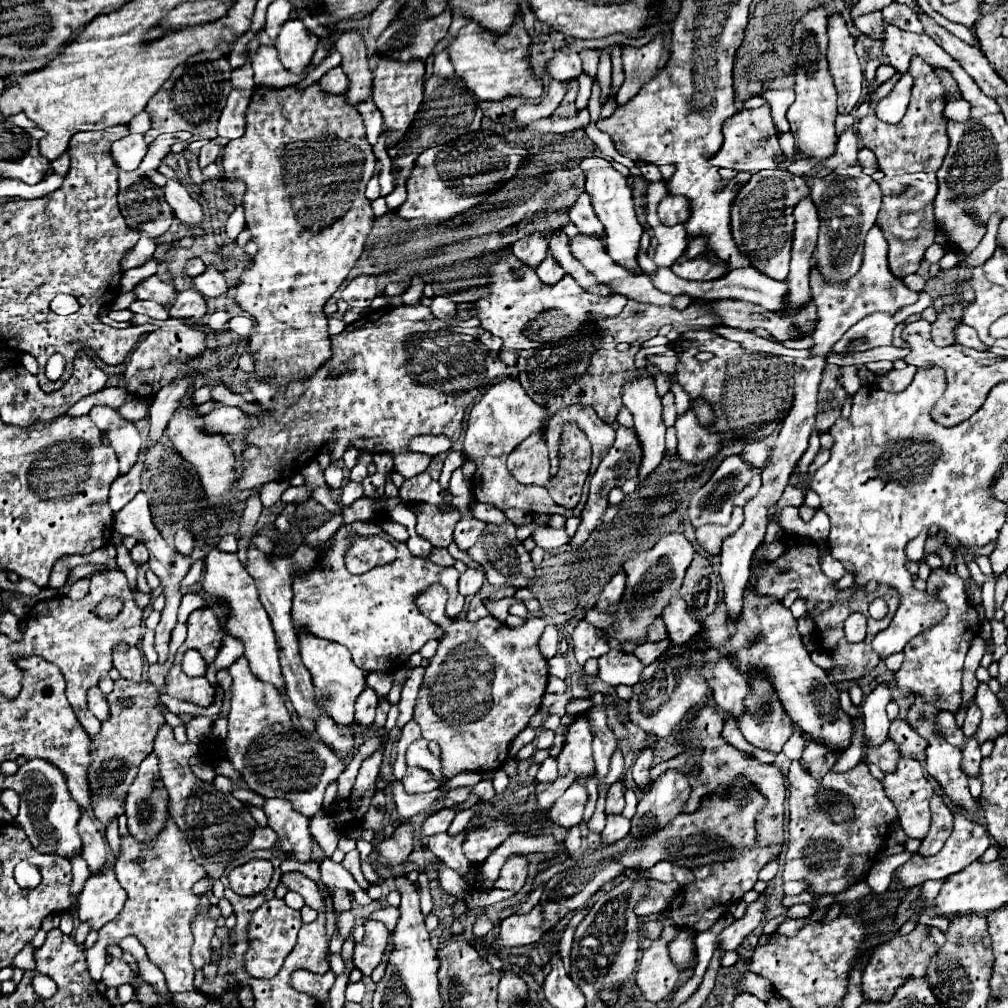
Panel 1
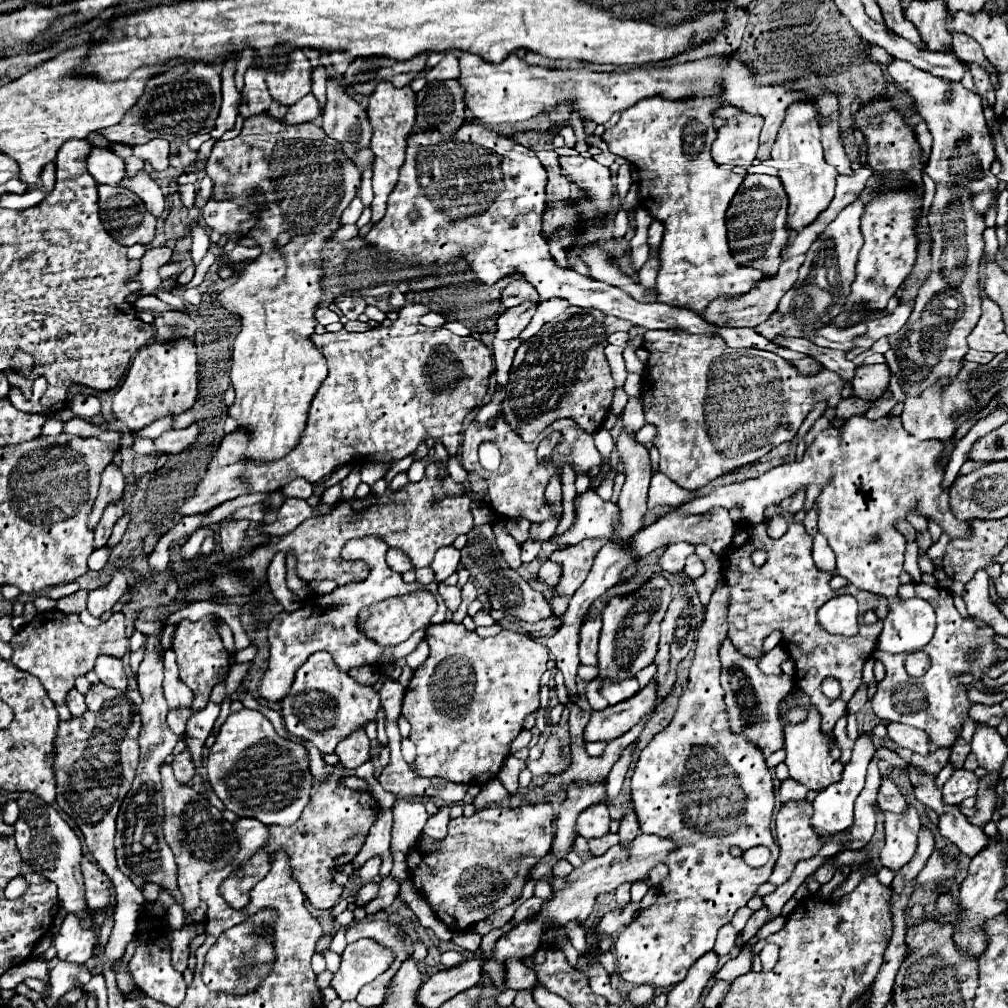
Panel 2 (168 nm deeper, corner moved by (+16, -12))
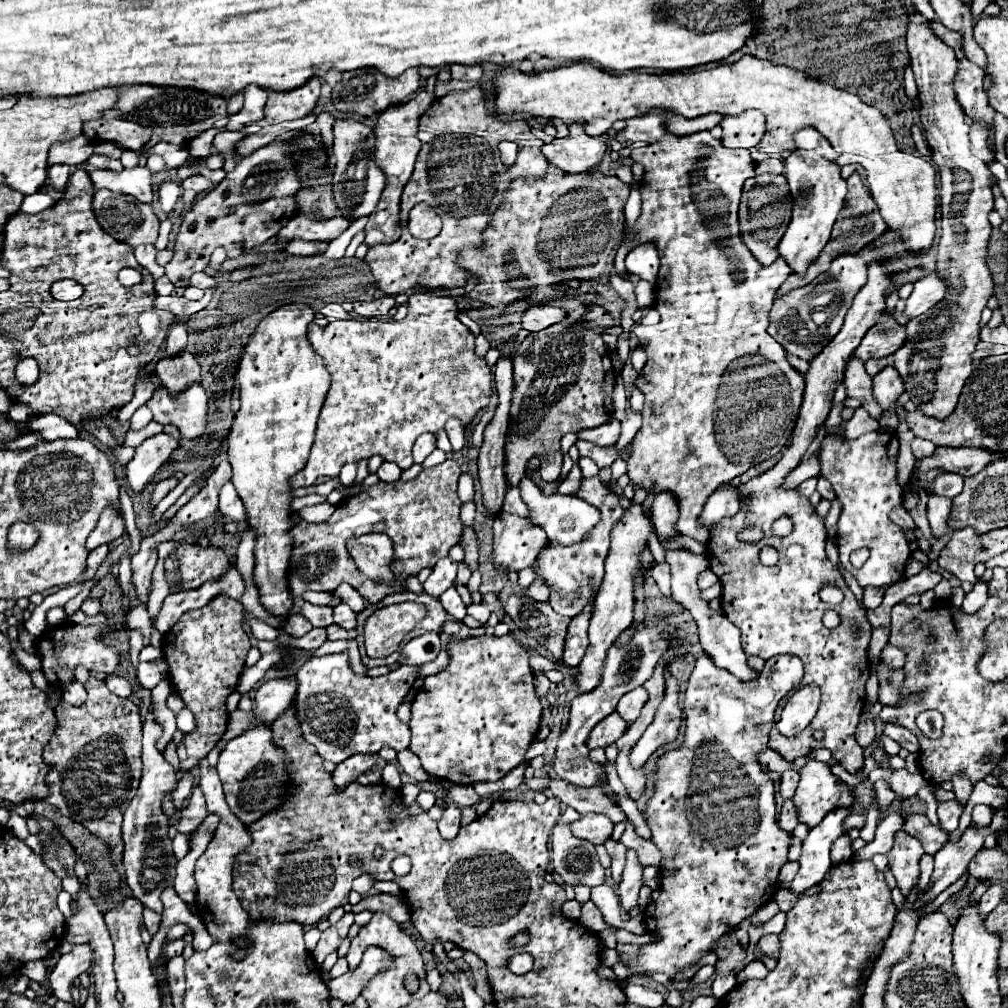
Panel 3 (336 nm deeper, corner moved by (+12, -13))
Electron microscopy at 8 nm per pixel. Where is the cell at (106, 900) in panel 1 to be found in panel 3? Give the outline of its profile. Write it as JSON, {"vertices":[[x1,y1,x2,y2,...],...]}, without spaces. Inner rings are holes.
{"vertices":[[76,944,72,952,62,954,50,972,50,994,64,1002,72,1002,72,994,70,994,72,982,80,974,88,972,92,958,94,954,90,944]]}

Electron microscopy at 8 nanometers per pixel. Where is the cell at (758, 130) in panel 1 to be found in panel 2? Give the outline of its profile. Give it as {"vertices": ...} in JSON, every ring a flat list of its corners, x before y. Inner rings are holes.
{"vertices":[[736,115,718,129,718,139,712,143,712,157,718,165,748,167,756,159,758,135,764,119,756,115]]}

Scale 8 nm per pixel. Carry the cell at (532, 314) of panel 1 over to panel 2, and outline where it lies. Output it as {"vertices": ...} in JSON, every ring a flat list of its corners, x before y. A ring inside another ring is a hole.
{"vertices":[[552,298,550,300,542,301,536,309,536,315,532,317,530,325,522,331,522,335,520,335,522,341,526,341,526,339,530,339,532,335,536,335,536,333,542,329,542,325,544,325,546,321,554,319,558,313,562,313,568,306,568,301,560,298]]}

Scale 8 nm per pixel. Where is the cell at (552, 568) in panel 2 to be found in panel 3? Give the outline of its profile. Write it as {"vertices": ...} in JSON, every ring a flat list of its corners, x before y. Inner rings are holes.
{"vertices":[[538,576,538,578,528,586,526,596,532,598,532,600,538,600,538,602,548,600,548,598,550,598,550,586,548,586,548,582,546,582,544,578]]}

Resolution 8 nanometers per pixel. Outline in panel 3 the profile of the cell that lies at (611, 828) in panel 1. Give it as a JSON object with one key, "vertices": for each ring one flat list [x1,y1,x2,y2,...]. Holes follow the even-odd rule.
{"vertices":[[606,840,604,846,606,846,606,850,608,850,610,858,612,858,612,866,610,866,612,878,618,884,622,868,624,868,624,850,626,850,626,846,622,842,618,842,618,840]]}

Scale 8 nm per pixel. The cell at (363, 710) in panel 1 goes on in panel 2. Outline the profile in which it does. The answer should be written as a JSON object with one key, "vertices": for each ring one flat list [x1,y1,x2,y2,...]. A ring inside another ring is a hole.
{"vertices":[[358,729,350,737,340,741,336,747,336,755,340,757,340,763,348,769,356,769,362,763,366,763,372,755,370,755,370,739,366,737,364,729]]}

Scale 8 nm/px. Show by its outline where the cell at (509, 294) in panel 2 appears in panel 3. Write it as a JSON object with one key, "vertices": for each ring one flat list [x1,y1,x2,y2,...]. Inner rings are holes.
{"vertices":[[546,302,540,304,532,304,522,312,522,328,528,332,540,332,556,322,560,322,566,316,564,310,554,308]]}

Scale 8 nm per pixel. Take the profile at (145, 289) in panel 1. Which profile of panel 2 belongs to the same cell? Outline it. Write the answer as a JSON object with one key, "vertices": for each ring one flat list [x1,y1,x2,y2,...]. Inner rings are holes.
{"vertices":[[166,311,166,313,156,313,154,319,154,327,156,327,156,341,168,341,168,337,176,337,176,335,184,335,184,337,192,337,196,333,196,323,190,315,178,313,178,311]]}

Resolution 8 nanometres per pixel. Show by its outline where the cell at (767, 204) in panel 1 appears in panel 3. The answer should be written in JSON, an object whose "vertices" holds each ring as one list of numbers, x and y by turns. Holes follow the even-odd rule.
{"vertices":[[784,222,778,226,770,226,770,228,762,228,762,230,754,230,754,232,742,232,740,238,742,242,748,246,748,250,752,252,752,256,768,266,772,264,780,254,778,254,778,242,784,236,786,226]]}

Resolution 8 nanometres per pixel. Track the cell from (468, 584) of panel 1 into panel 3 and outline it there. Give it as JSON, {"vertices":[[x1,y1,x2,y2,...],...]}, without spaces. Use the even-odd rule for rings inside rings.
{"vertices":[[450,586,442,596,440,596,440,602,444,606,444,610,448,610,450,616,454,616,456,620,462,620,466,616,466,606,460,598,460,594,456,592,454,586]]}

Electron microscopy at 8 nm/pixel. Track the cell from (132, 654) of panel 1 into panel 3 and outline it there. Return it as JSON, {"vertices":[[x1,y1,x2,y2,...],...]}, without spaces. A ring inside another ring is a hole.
{"vertices":[[110,674,110,676,106,676,106,686,110,688,110,692,114,692,116,696,122,696,122,698,128,698,130,694,132,694,132,686,130,686,130,682,126,680,126,678,122,678,122,676,116,676,116,674]]}

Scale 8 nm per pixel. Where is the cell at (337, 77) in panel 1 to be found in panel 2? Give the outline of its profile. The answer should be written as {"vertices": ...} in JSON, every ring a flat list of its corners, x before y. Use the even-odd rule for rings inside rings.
{"vertices":[[308,93,306,97,302,97,296,105,292,105,284,117,286,125,300,125,300,123,310,123,316,121,316,117,320,115,318,109,318,101,314,99,312,93]]}

